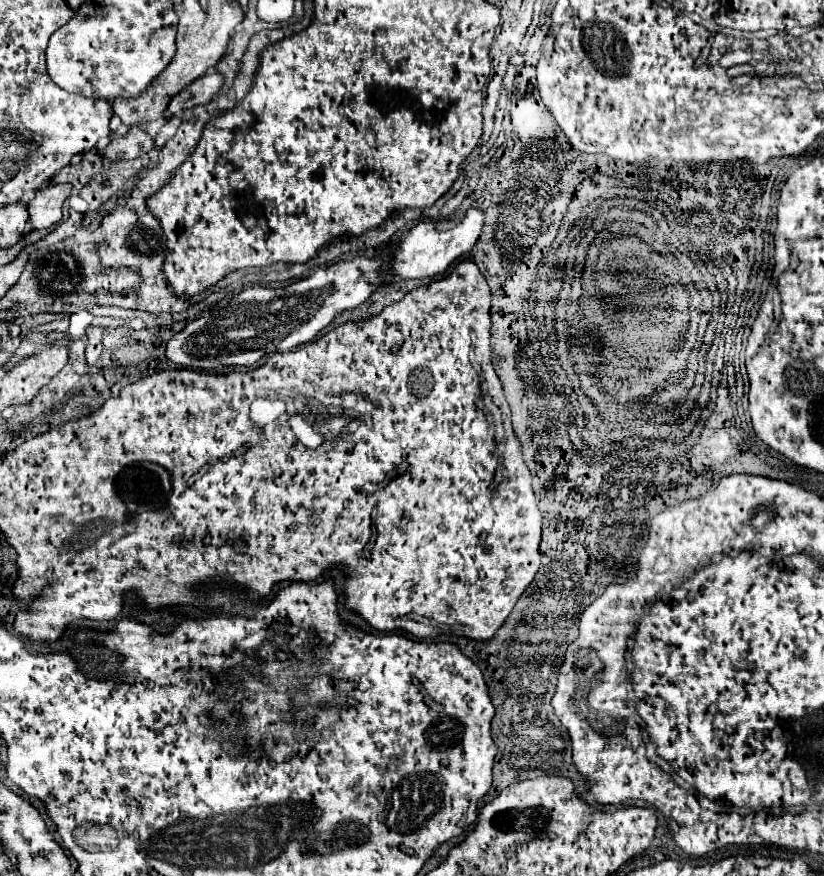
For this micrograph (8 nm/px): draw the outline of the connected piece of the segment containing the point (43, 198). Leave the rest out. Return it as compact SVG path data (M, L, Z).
M46 187L44 191L38 191L36 197L28 203L32 229L48 229L52 225L58 225L62 221L62 205L68 195L70 189L56 187Z

